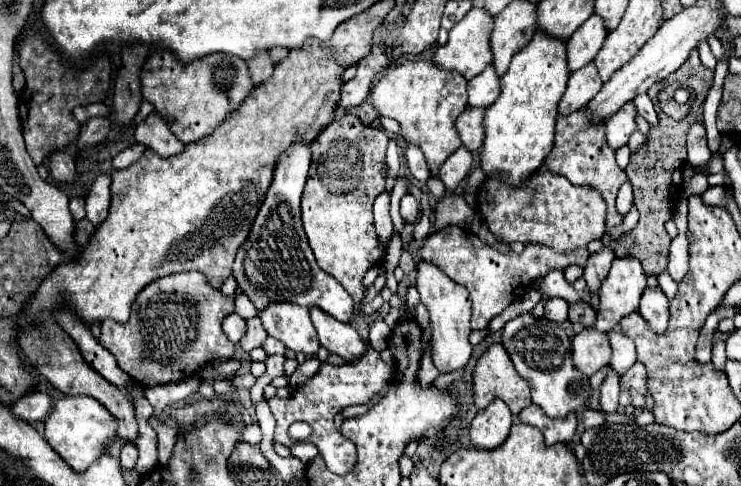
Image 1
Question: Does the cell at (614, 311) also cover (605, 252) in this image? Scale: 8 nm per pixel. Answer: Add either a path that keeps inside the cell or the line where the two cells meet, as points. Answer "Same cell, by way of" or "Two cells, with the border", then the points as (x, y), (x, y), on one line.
Two cells, with the border (598, 293), (598, 291), (600, 290), (600, 283), (607, 277), (607, 274), (611, 269), (613, 260), (615, 260), (616, 257)

